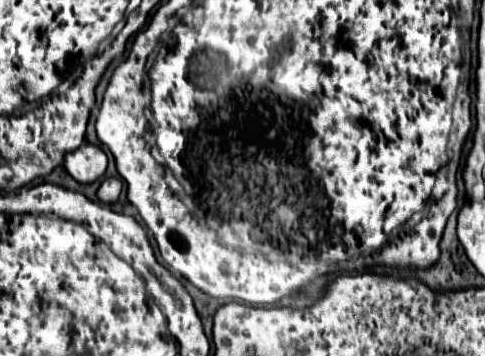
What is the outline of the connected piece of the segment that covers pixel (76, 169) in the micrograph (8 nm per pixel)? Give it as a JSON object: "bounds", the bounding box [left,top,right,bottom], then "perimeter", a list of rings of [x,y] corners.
{"bounds":[64,144,108,184],"perimeter":[[[82,144],[78,150],[68,152],[64,156],[64,168],[68,170],[74,180],[82,184],[90,184],[104,176],[108,166],[108,156],[100,146],[94,144]]]}

